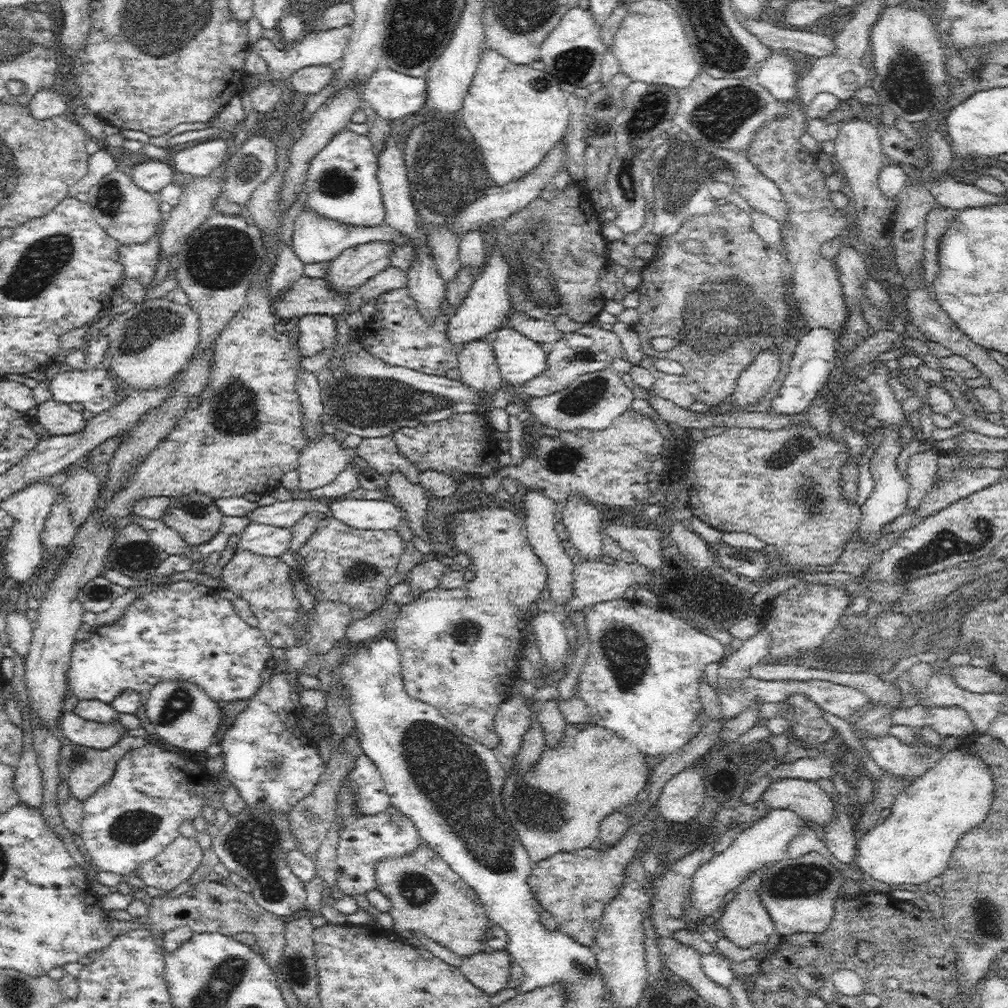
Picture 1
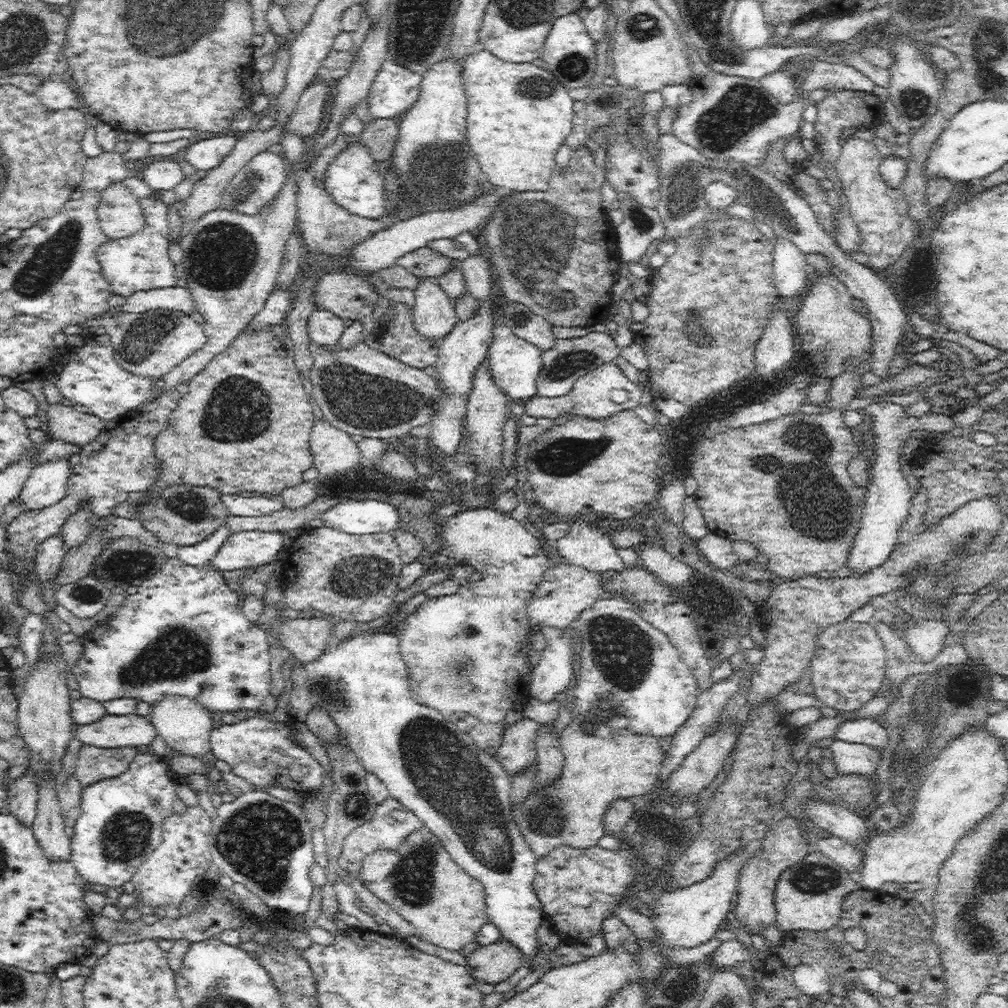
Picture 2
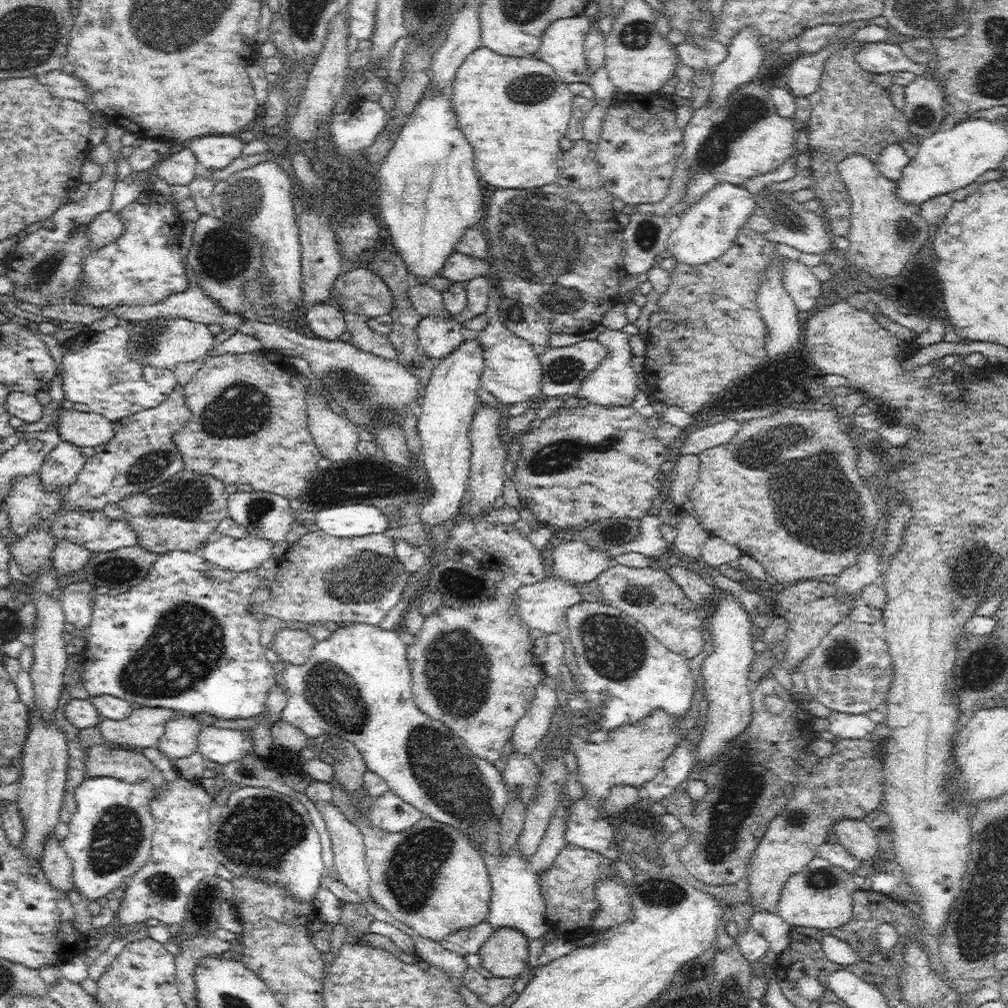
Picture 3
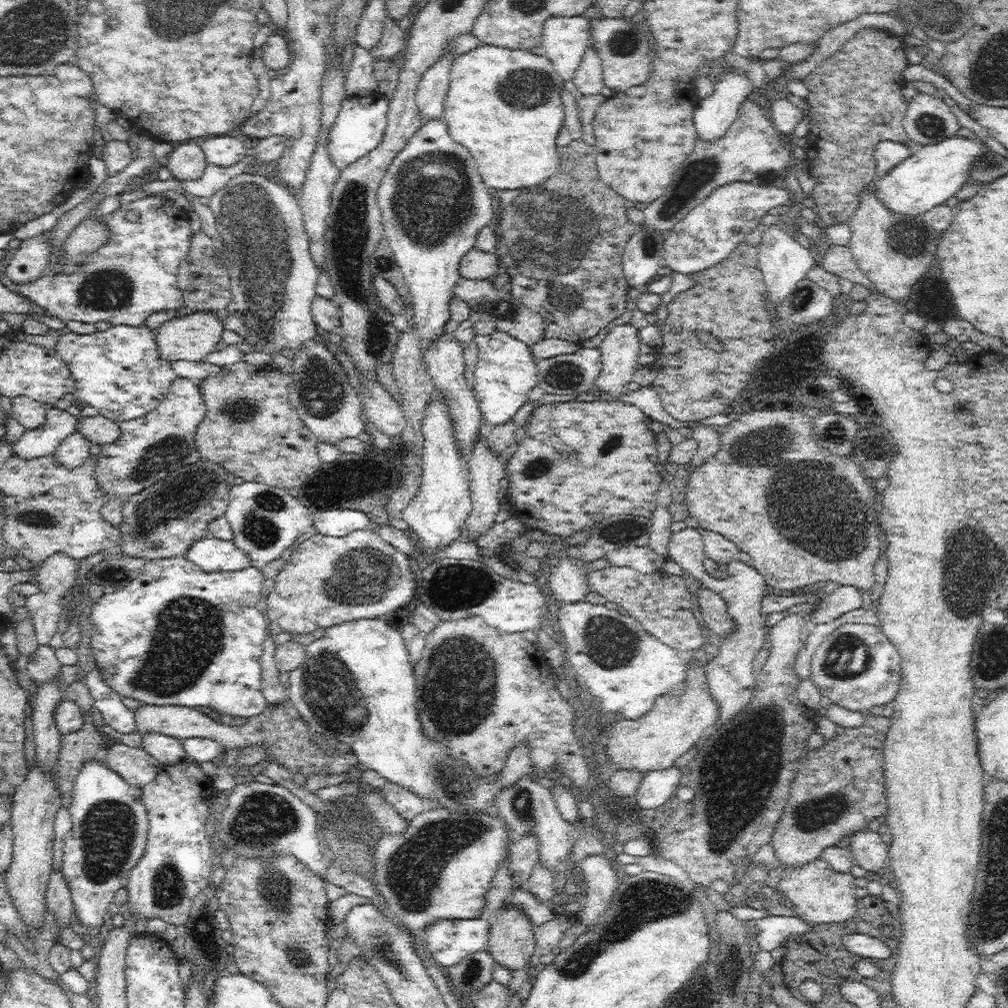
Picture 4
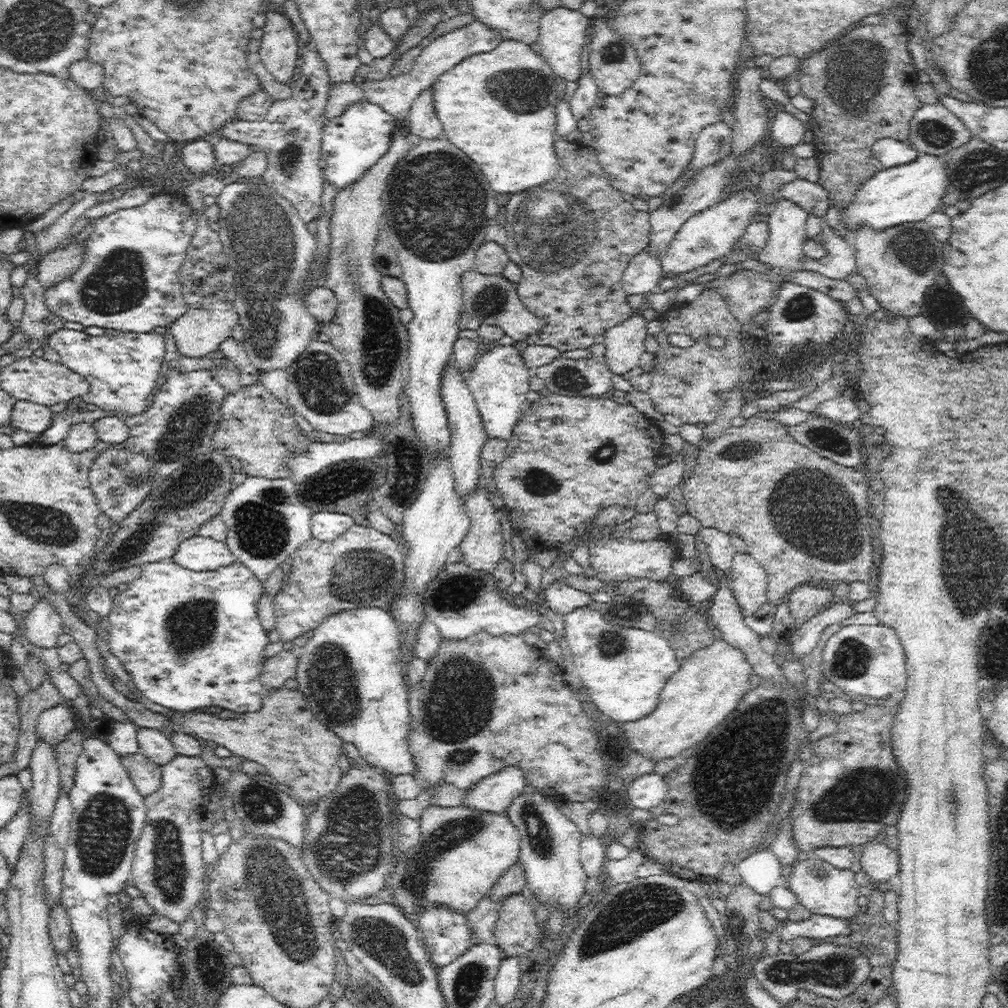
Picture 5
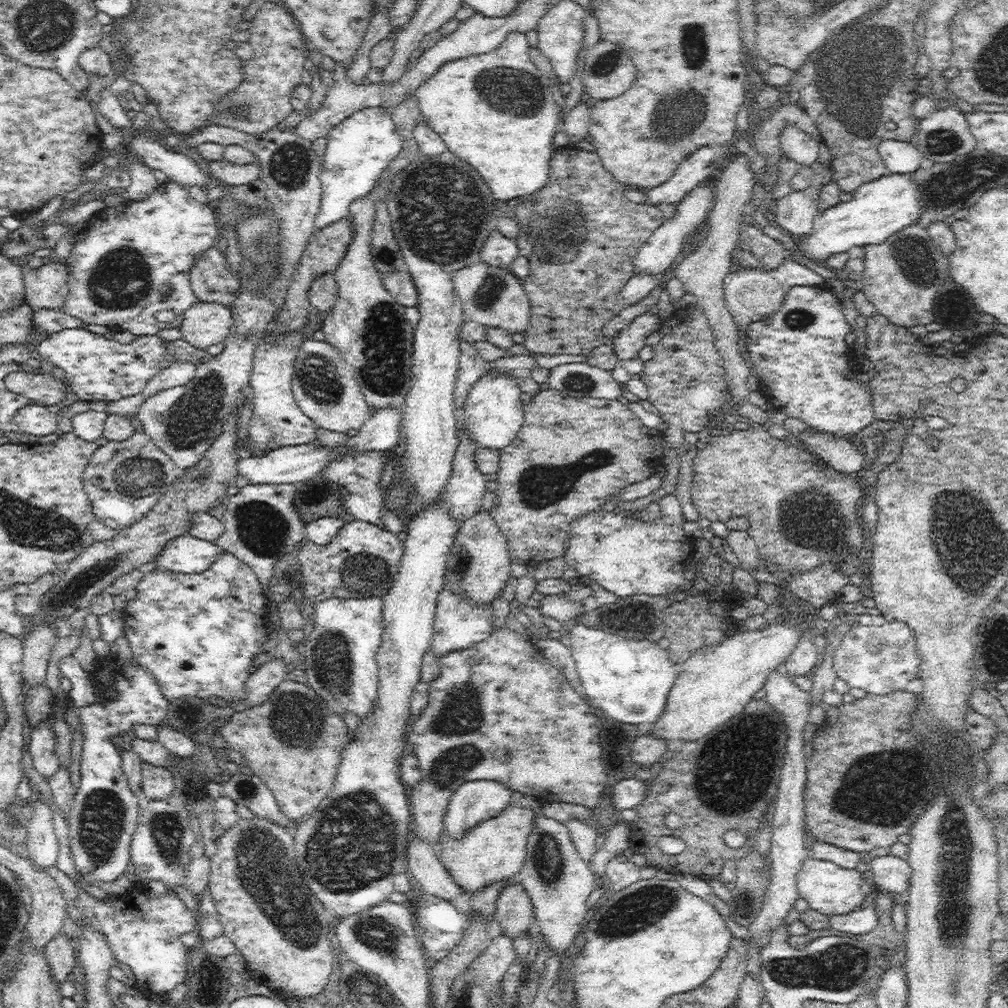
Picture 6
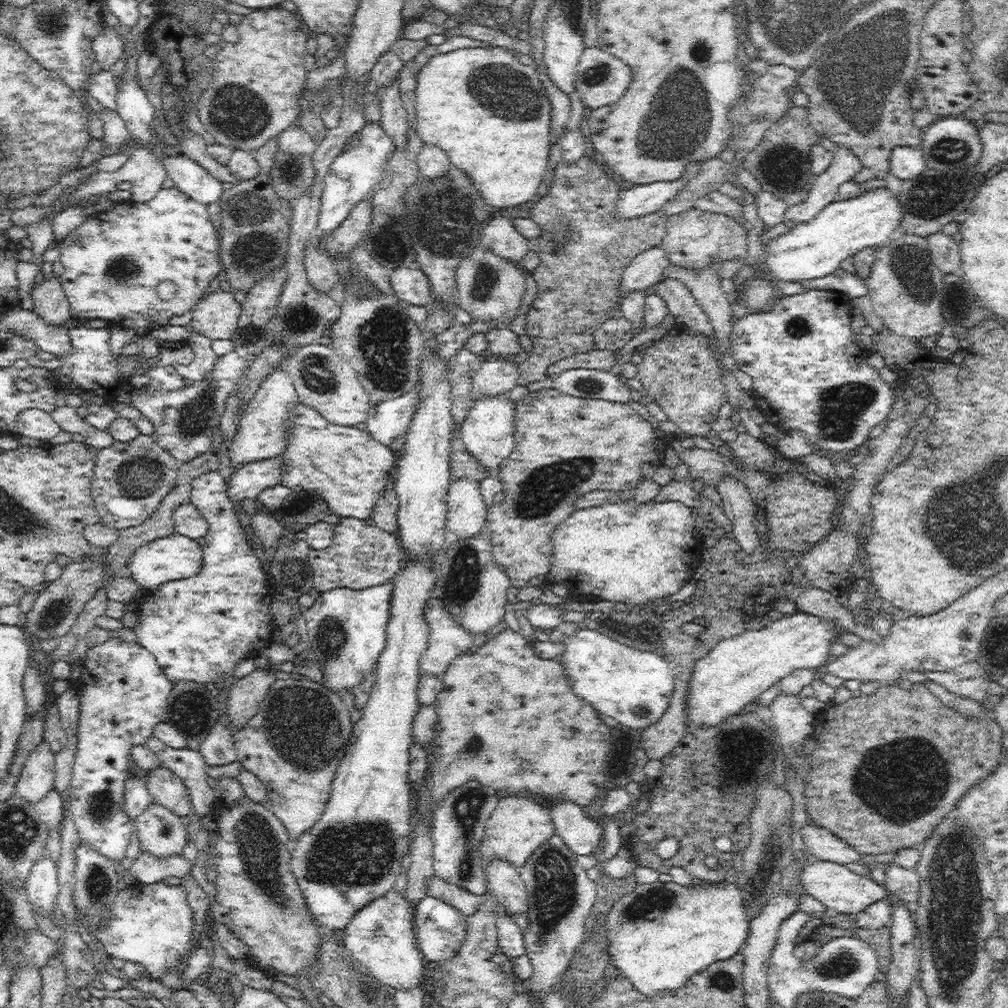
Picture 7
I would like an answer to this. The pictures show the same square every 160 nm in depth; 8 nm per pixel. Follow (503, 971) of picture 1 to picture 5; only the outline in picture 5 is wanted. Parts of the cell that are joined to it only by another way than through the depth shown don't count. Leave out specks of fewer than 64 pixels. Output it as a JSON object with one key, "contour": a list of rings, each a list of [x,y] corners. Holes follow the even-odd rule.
{"contour":[[[523,893],[511,894],[501,901],[493,938],[504,955],[526,956],[541,944],[543,933],[536,913]]]}

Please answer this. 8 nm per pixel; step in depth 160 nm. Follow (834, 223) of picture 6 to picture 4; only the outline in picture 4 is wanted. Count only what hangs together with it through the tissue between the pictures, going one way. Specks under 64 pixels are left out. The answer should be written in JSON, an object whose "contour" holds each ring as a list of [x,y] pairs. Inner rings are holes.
{"contour":[[[950,136],[936,144],[922,144],[920,150],[891,168],[886,175],[873,183],[874,195],[892,212],[904,215],[923,215],[930,208],[944,204],[964,184],[972,163],[984,154],[986,145],[977,138]]]}

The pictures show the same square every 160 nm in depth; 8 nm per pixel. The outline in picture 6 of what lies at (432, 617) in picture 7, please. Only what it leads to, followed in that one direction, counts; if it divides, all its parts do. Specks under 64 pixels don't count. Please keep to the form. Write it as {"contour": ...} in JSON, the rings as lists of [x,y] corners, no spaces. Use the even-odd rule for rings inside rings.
{"contour":[[[444,588],[438,596],[435,609],[434,632],[431,642],[431,650],[440,658],[455,650],[471,647],[472,644],[482,642],[492,631],[493,605],[478,607],[470,599],[452,593],[450,589]]]}

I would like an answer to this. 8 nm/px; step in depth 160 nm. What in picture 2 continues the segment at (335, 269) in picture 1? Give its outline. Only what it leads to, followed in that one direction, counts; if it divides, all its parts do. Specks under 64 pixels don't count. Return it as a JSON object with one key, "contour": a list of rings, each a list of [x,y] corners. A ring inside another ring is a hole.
{"contour":[[[496,194],[485,195],[482,198],[467,200],[458,206],[452,206],[448,210],[438,209],[429,211],[418,216],[412,216],[407,220],[390,223],[389,228],[384,228],[371,237],[359,242],[349,253],[349,264],[358,270],[374,273],[382,269],[396,265],[396,262],[403,254],[414,252],[419,248],[426,247],[432,240],[440,238],[454,238],[464,232],[473,232],[483,222],[488,222],[496,210],[496,207],[506,198],[507,195]]]}

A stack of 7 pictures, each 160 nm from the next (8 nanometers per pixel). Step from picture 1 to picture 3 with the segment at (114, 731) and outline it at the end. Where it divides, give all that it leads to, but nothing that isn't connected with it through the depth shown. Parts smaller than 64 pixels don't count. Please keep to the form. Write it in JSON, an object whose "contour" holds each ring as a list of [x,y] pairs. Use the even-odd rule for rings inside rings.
{"contour":[[[140,707],[124,720],[103,717],[97,726],[101,736],[108,742],[150,748],[157,746],[159,738],[164,734],[166,722],[176,714],[181,712],[164,707]]]}

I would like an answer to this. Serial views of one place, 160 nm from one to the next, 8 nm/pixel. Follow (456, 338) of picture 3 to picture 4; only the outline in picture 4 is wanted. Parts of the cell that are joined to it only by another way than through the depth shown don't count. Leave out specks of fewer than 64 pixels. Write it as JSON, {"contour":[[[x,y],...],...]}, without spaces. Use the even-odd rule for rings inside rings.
{"contour":[[[444,332],[436,340],[432,340],[432,342],[424,346],[424,358],[427,364],[427,373],[434,381],[437,390],[447,400],[448,412],[453,422],[453,435],[455,436],[456,446],[459,448],[461,455],[468,461],[472,454],[474,442],[486,430],[486,422],[480,412],[479,402],[464,377],[463,348],[464,346],[452,334]]]}

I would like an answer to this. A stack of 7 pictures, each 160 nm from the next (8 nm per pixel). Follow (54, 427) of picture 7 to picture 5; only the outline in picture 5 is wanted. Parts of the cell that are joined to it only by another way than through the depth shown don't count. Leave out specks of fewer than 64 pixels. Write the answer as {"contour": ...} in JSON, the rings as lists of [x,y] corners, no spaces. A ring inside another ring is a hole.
{"contour":[[[17,400],[11,410],[11,425],[33,434],[44,432],[52,424],[50,407],[28,400]]]}

